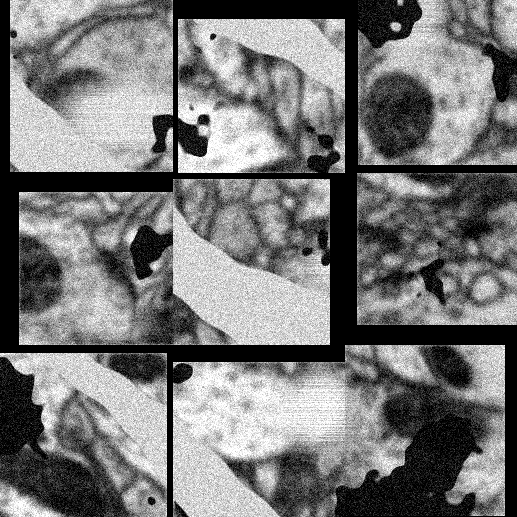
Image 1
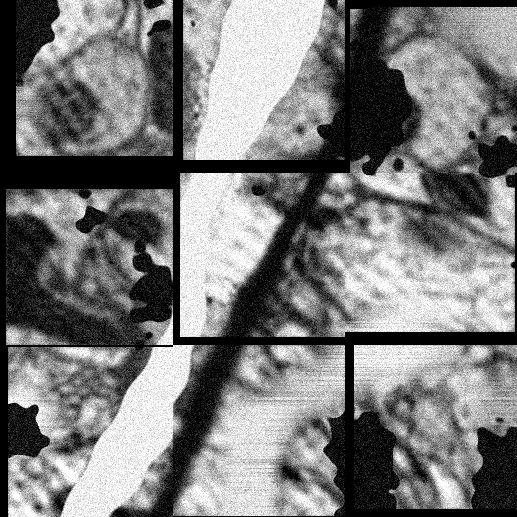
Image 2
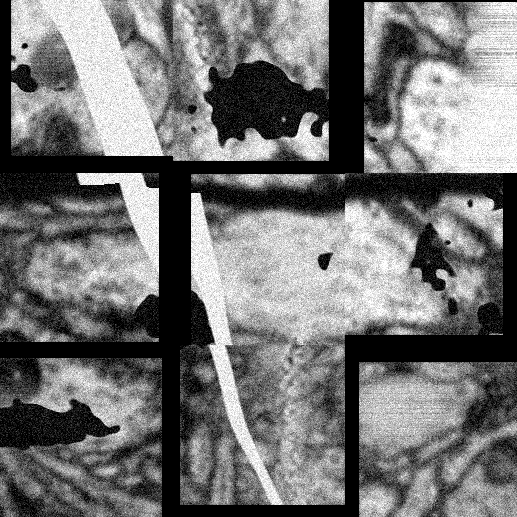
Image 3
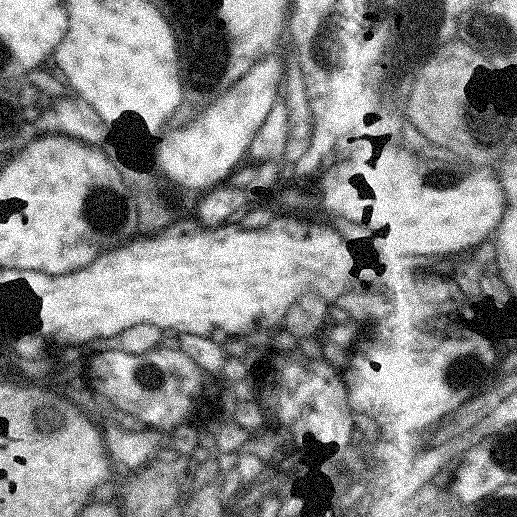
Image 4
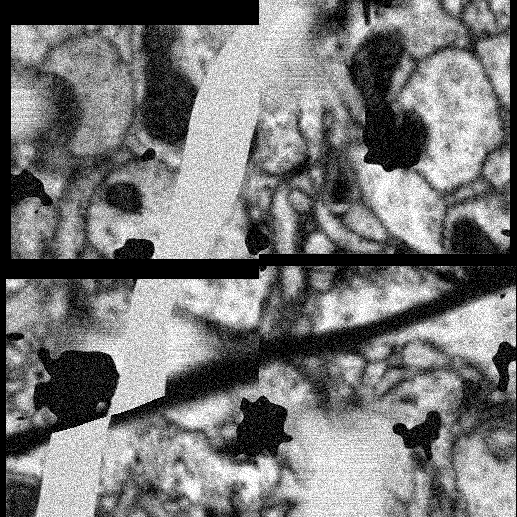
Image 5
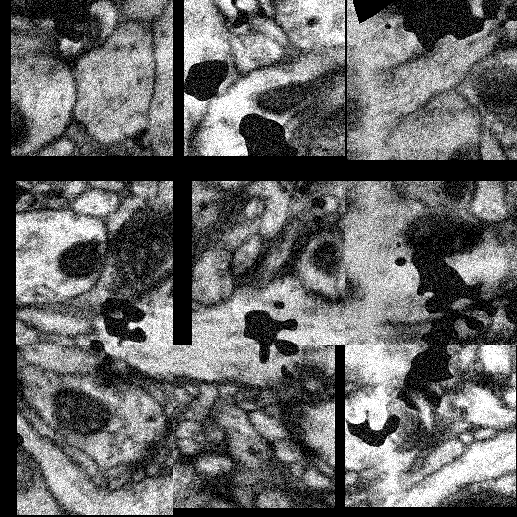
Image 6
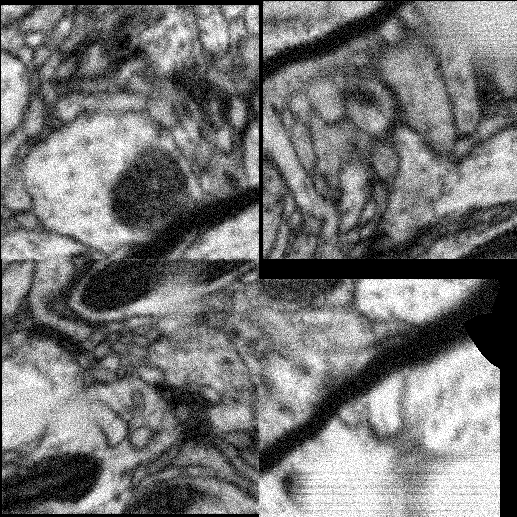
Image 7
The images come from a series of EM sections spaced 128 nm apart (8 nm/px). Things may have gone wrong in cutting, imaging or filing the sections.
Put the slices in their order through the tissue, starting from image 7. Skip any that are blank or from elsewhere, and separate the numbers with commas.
7, 1, 2, 5, 4, 3, 6

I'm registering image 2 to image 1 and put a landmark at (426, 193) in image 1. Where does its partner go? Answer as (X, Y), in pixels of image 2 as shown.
(115, 367)

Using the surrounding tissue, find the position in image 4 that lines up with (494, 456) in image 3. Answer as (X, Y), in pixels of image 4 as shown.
(66, 418)

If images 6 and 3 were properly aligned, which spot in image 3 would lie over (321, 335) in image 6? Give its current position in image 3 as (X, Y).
(146, 266)

